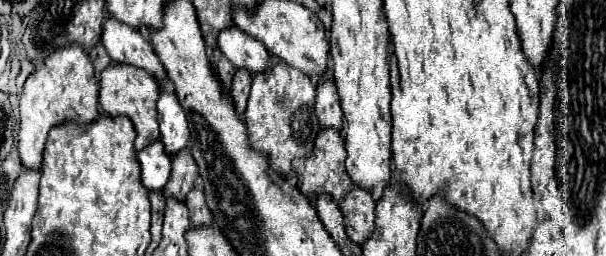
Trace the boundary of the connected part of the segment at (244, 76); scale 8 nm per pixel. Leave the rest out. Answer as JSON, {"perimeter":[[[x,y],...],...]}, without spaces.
{"perimeter":[[[239,68],[235,72],[233,86],[231,86],[231,98],[235,102],[235,108],[237,108],[239,116],[243,116],[243,112],[245,112],[247,98],[249,98],[249,88],[251,88],[251,74],[249,74],[249,70]]]}

